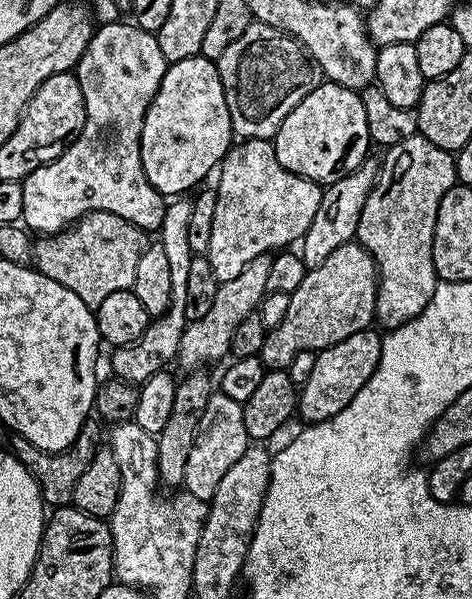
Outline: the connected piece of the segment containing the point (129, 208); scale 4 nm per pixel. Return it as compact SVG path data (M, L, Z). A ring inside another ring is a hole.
M116 19L100 24L92 32L89 47L85 47L85 55L81 55L79 64L73 70L75 77L81 83L81 95L85 95L85 123L83 124L83 129L60 157L45 163L41 167L37 167L28 177L22 180L23 190L21 191L21 196L25 202L25 207L23 208L21 221L32 234L60 233L67 226L81 220L85 214L96 213L97 211L109 211L113 215L121 215L121 219L129 219L129 223L133 223L137 228L144 231L150 231L150 229L151 231L158 230L161 219L165 219L168 202L162 193L156 191L153 183L149 183L149 179L145 175L145 167L141 167L141 127L145 123L145 115L149 111L149 103L153 103L153 95L157 95L157 87L161 87L161 79L165 75L168 64L169 62L165 59L165 55L161 55L158 36L145 31L140 25L134 23L126 25L122 19Z

